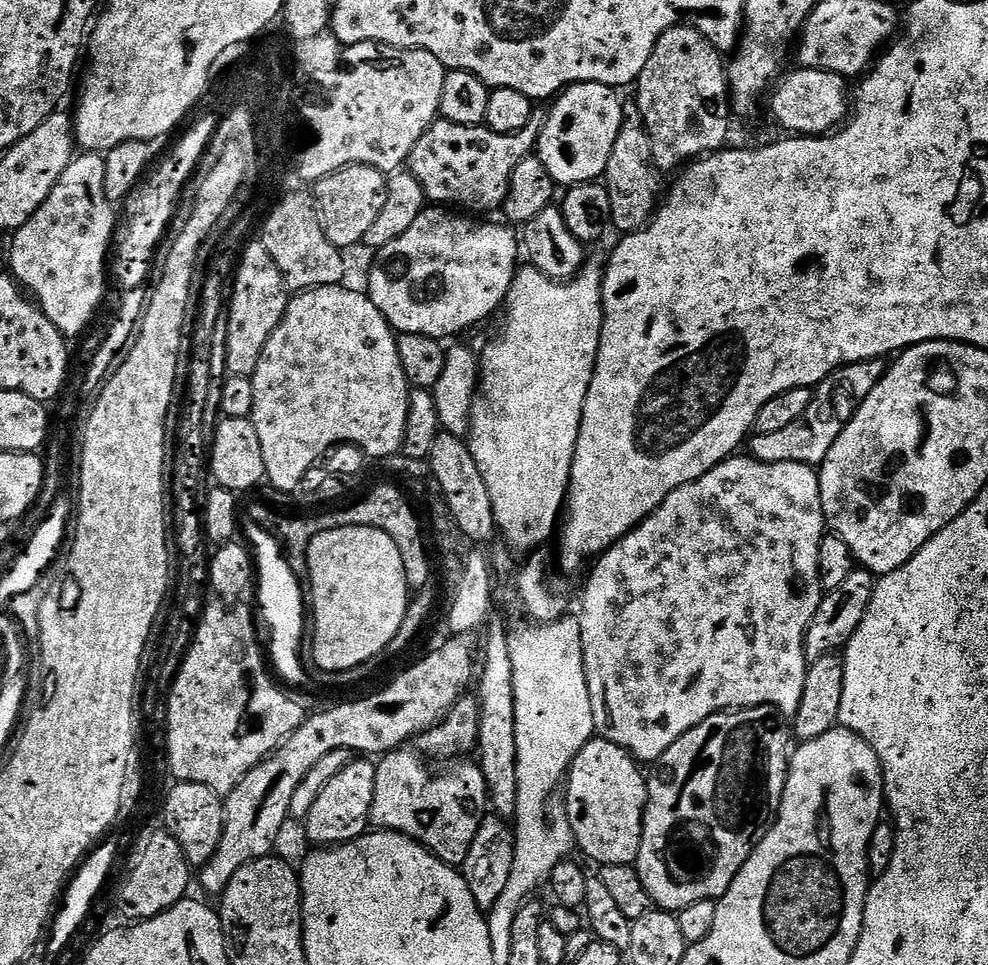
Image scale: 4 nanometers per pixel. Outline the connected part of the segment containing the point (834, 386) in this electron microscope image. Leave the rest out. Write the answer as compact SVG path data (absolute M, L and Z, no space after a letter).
M863 360L853 364L844 364L835 368L822 383L816 385L812 393L810 406L806 406L806 414L798 418L798 422L790 422L775 434L756 434L751 437L750 455L764 462L802 462L819 466L824 463L826 454L830 454L830 446L842 434L842 430L850 422L850 418L866 402L866 394L878 386L884 376L886 364L884 360Z

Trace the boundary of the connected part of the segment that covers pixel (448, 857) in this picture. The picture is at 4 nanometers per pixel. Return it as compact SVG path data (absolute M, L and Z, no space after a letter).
M405 746L379 757L374 774L374 806L370 810L373 829L397 832L418 841L423 848L444 864L462 866L474 834L489 815L490 803L486 778L479 763L452 762L447 765L448 776L435 776L427 768L419 751Z

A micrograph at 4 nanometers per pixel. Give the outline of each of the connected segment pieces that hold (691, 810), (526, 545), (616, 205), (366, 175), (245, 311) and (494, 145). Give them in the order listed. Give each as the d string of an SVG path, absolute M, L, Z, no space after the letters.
M770 706L734 708L698 722L647 773L648 805L644 807L642 846L635 869L650 894L653 905L678 914L686 906L703 900L719 901L730 890L738 870L757 844L776 823L788 781L788 761L794 748L794 732L785 713Z
M585 263L580 275L566 281L551 280L537 268L524 267L517 271L508 291L500 337L490 341L484 353L479 353L480 378L466 437L490 492L499 535L520 554L538 547L551 536L553 539L565 511L582 410L598 358L604 321L604 268L601 265Z
M635 102L625 103L622 130L618 130L618 142L610 150L610 162L606 162L602 177L603 186L610 194L611 227L617 228L617 233L637 232L644 227L661 203L660 179L662 173L654 162L654 150L642 114Z
M351 164L315 181L314 188L326 238L330 238L330 242L334 242L334 246L341 250L349 250L355 244L363 245L370 226L374 226L378 214L382 214L382 206L386 202L388 181L385 173L365 164Z
M256 242L247 248L248 245L239 257L240 264L238 260L234 283L230 288L230 303L226 308L228 333L222 336L222 356L224 352L224 360L229 368L227 371L231 375L251 378L258 366L258 358L262 358L262 350L266 350L266 342L270 342L270 334L274 334L288 309L290 293L264 243Z
M440 118L431 124L426 134L422 134L422 138L418 138L418 146L414 146L408 156L407 167L418 178L425 197L433 205L455 206L472 214L488 214L484 212L490 211L491 208L503 209L504 199L510 190L510 174L514 174L514 166L518 166L522 158L533 155L536 141L540 138L541 127L541 121L533 118L526 126L522 126L522 130L514 134L498 134L486 126L467 128Z

